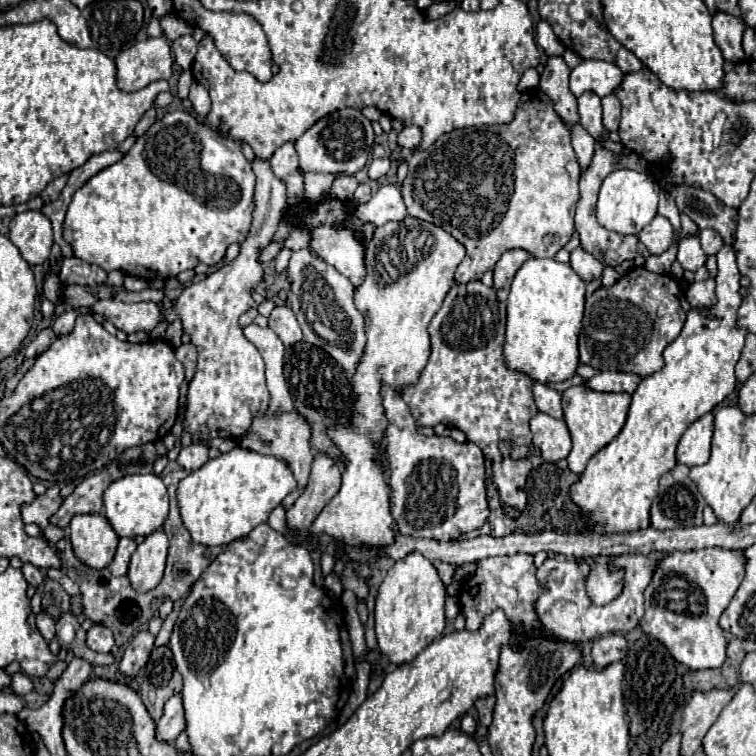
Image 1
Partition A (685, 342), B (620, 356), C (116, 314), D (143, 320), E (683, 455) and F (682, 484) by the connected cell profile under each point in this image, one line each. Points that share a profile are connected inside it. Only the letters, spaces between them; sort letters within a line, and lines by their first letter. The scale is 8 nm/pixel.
A
B
C D
E
F

